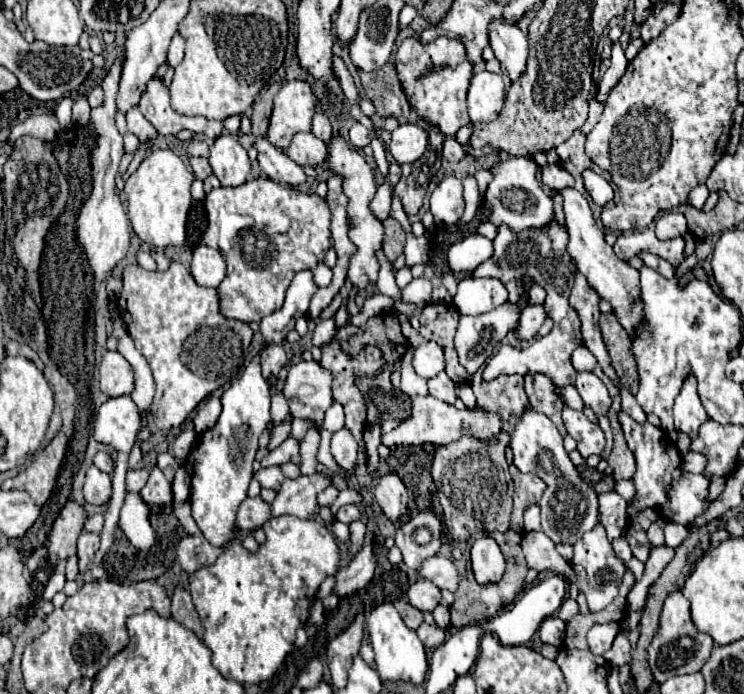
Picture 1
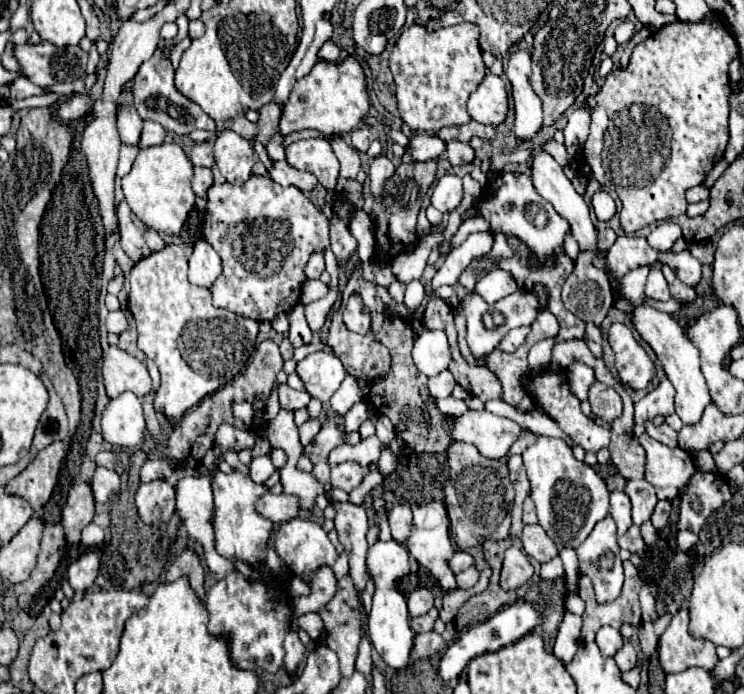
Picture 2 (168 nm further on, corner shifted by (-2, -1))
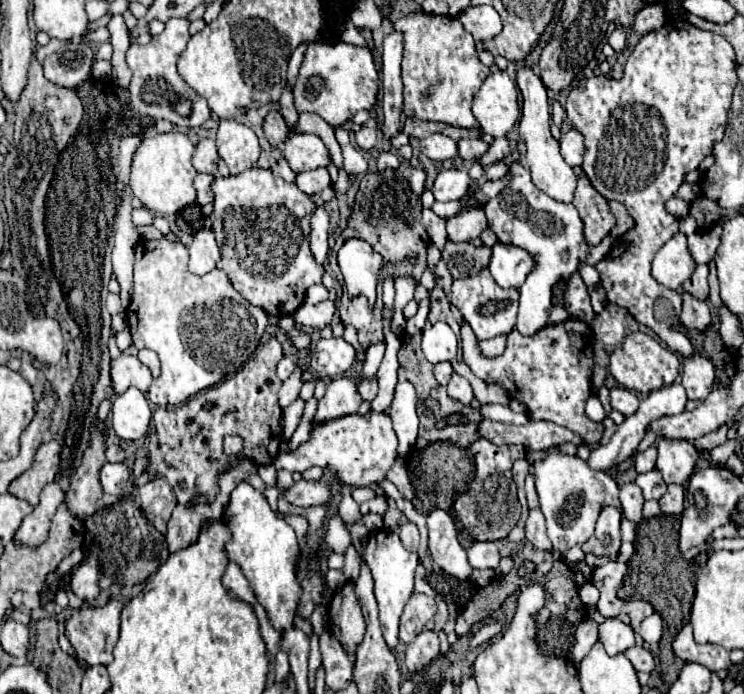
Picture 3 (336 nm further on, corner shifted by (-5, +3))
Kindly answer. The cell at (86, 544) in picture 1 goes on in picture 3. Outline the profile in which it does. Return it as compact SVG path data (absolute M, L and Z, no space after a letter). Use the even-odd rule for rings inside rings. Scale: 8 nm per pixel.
M82 561L78 567L72 569L72 591L82 597L84 601L94 601L98 595L98 569L90 567L86 561Z

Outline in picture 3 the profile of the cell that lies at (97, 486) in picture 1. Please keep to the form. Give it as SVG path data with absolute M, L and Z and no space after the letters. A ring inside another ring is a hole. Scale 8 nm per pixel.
M104 463L102 471L100 471L100 483L104 493L108 495L116 495L120 497L126 483L130 479L130 469L124 463Z

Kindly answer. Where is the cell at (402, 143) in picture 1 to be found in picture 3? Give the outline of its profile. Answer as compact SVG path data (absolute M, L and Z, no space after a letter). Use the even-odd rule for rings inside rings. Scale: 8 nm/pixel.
M434 133L426 139L422 139L420 149L426 157L430 157L434 161L446 161L446 159L452 159L458 155L456 141L452 141L450 137L446 137L442 133Z

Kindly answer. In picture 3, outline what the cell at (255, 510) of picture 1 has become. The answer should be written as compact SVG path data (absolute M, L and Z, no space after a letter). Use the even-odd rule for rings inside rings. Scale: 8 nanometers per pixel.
M300 479L290 489L284 491L284 499L294 507L310 507L310 505L324 505L330 495L328 481L304 481Z

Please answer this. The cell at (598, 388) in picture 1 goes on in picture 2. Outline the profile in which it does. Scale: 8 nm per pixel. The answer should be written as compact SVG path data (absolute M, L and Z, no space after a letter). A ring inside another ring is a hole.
M595 381L589 389L589 403L593 413L605 421L615 421L623 413L621 395L613 387L599 381Z

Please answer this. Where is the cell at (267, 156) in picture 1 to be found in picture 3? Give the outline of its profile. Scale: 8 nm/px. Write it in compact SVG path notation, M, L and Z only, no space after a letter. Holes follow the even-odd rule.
M314 169L314 171L304 171L296 175L296 185L306 193L306 195L318 195L324 187L330 185L328 171L326 169Z

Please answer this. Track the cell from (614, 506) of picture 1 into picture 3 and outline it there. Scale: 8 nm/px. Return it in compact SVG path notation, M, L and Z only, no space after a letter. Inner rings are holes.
M628 483L620 487L620 505L622 505L622 515L632 521L632 523L640 523L642 519L642 491L638 485Z

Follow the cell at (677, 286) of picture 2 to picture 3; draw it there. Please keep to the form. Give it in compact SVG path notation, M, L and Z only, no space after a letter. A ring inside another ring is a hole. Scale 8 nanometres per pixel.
M682 291L682 313L680 313L680 319L686 327L694 327L698 331L704 331L712 319L710 319L710 309L708 309L708 303L706 301L700 301L696 297L692 297L690 293Z

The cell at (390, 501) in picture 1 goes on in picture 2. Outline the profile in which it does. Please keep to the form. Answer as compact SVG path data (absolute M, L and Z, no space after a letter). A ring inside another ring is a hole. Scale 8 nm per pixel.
M399 499L395 509L389 513L389 525L391 525L391 535L397 543L405 543L407 537L411 535L411 511L405 505L405 499Z

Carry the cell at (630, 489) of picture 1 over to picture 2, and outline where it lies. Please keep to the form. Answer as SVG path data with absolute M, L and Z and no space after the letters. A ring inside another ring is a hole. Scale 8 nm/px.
M637 479L637 481L627 481L625 493L629 495L631 503L633 503L633 523L641 525L643 521L647 521L657 505L657 495L655 495L655 487L645 481L645 479Z

